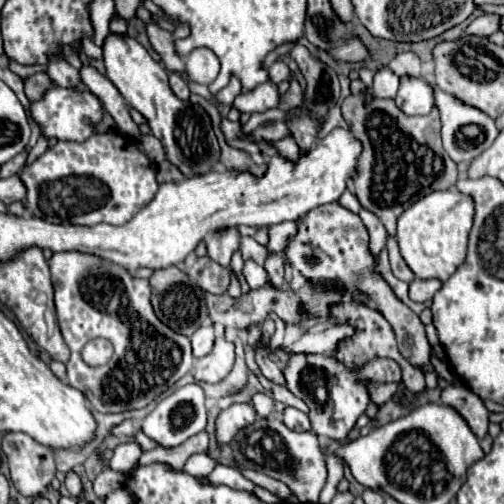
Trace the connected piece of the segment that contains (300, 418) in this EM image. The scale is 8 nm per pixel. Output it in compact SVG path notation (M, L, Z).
M286 407L282 413L282 423L292 429L292 431L310 431L310 421L308 415L294 409L294 407Z

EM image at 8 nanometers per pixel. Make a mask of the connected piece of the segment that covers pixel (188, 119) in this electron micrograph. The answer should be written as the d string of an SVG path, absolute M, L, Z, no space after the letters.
M110 35L104 43L104 65L106 77L116 85L126 103L130 103L148 121L152 135L164 145L166 159L184 175L206 175L210 167L216 167L222 155L216 139L210 115L200 105L184 103L178 99L168 85L168 71L162 63L154 61L148 51L134 39Z

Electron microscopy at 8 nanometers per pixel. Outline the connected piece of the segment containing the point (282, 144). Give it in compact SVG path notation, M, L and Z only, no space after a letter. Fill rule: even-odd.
M284 137L284 139L278 139L278 141L256 141L256 143L258 143L258 145L270 143L270 145L276 147L276 151L282 153L284 157L288 157L288 159L298 159L298 145L296 145L294 139L290 139L290 137Z

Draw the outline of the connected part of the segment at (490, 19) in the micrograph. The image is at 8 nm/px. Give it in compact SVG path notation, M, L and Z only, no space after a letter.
M482 15L476 17L462 35L478 35L478 37L488 37L498 31L498 15Z

